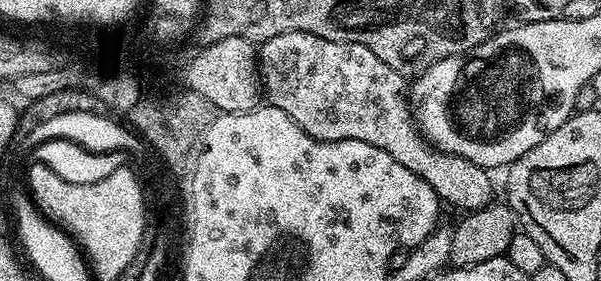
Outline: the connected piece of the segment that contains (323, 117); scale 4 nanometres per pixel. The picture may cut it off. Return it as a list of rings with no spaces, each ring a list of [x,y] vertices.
[[[293,32],[292,34],[276,34],[276,38],[265,40],[257,49],[257,58],[258,71],[261,73],[261,91],[264,93],[269,107],[284,110],[284,114],[288,114],[288,118],[292,118],[292,122],[296,122],[296,126],[300,126],[300,130],[304,130],[313,140],[368,142],[372,146],[384,150],[384,154],[392,154],[392,158],[396,158],[396,162],[400,162],[400,166],[412,170],[412,174],[416,174],[416,178],[424,178],[424,182],[428,182],[428,186],[432,186],[432,190],[438,195],[439,201],[443,205],[451,204],[454,208],[463,208],[461,211],[466,214],[475,212],[477,208],[488,207],[495,199],[494,184],[490,181],[491,173],[487,169],[468,162],[466,158],[453,156],[447,152],[439,152],[433,144],[424,139],[422,133],[418,131],[415,117],[412,115],[411,105],[408,103],[408,84],[402,81],[404,79],[403,73],[398,72],[395,68],[390,68],[388,62],[380,62],[380,58],[376,58],[376,54],[372,54],[372,50],[368,50],[368,46],[360,46],[352,42],[332,42],[328,38],[316,38],[316,34]]]

